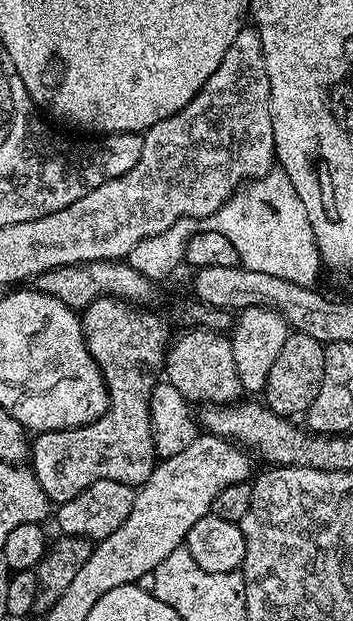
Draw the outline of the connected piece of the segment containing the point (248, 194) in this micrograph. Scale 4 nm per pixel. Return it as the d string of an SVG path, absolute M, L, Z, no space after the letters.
M273 168L262 178L245 182L218 212L206 219L206 226L214 232L222 232L222 236L234 244L240 265L247 270L266 272L266 276L278 276L299 286L317 285L322 263L314 232L306 208L302 208L302 200L298 200L298 192L294 192L294 184L290 184L290 176L286 176L284 170Z

